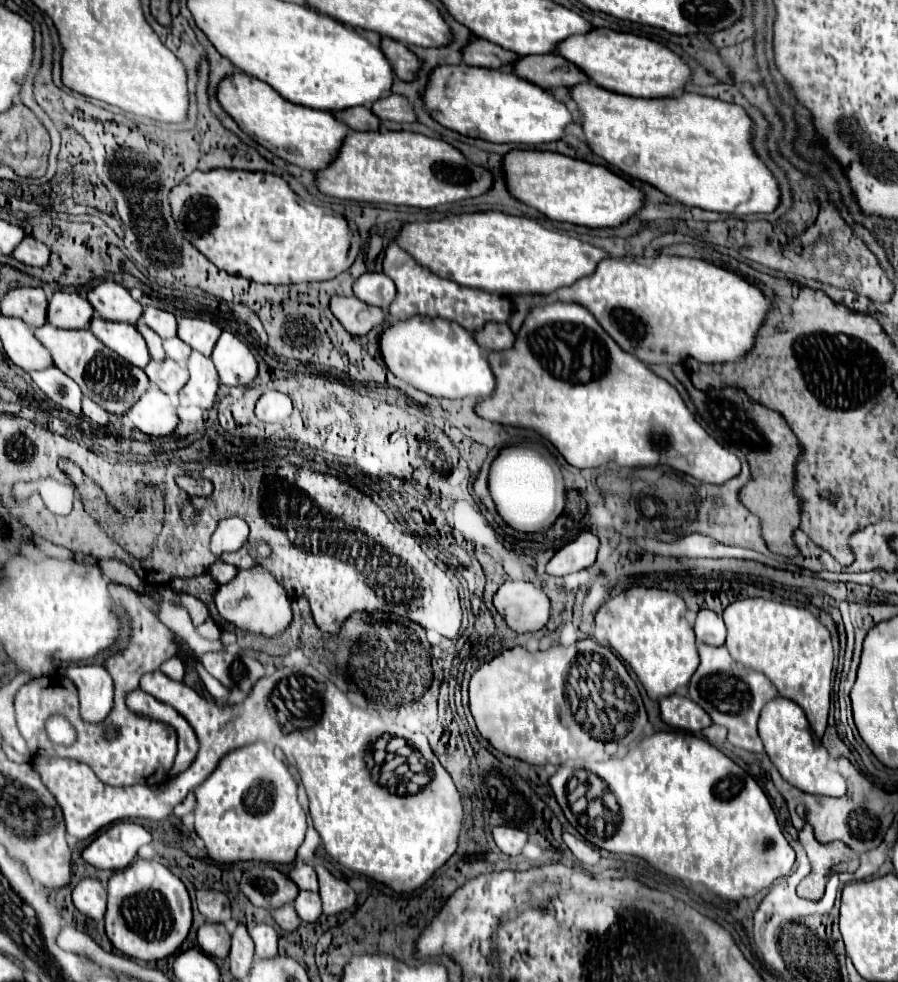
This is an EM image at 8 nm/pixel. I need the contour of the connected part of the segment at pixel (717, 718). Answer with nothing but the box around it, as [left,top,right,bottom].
[690,644,778,752]

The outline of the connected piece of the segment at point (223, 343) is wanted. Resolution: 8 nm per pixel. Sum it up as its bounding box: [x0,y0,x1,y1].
[210,332,258,386]

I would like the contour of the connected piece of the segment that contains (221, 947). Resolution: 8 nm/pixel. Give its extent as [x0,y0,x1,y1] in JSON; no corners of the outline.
[198,922,230,958]

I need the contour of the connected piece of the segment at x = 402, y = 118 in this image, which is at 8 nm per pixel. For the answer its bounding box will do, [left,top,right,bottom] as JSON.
[372,94,416,122]

